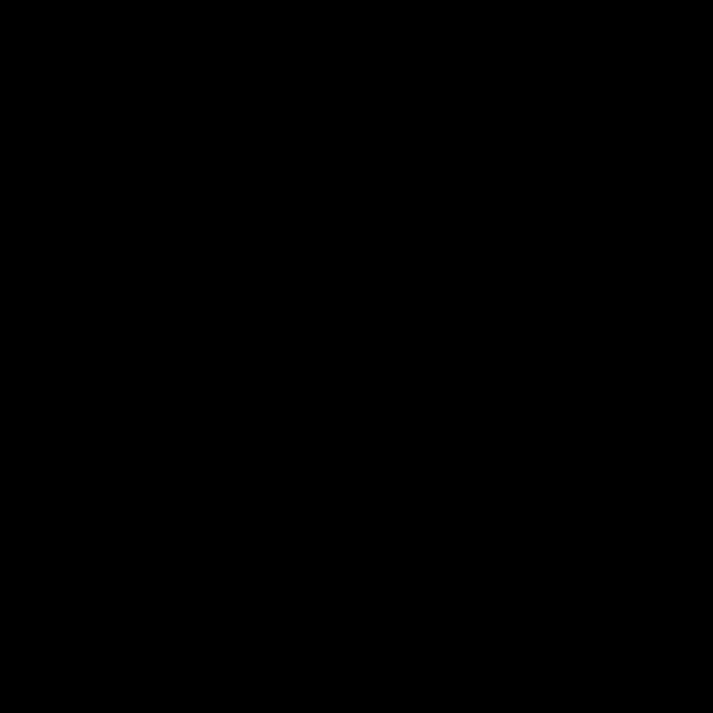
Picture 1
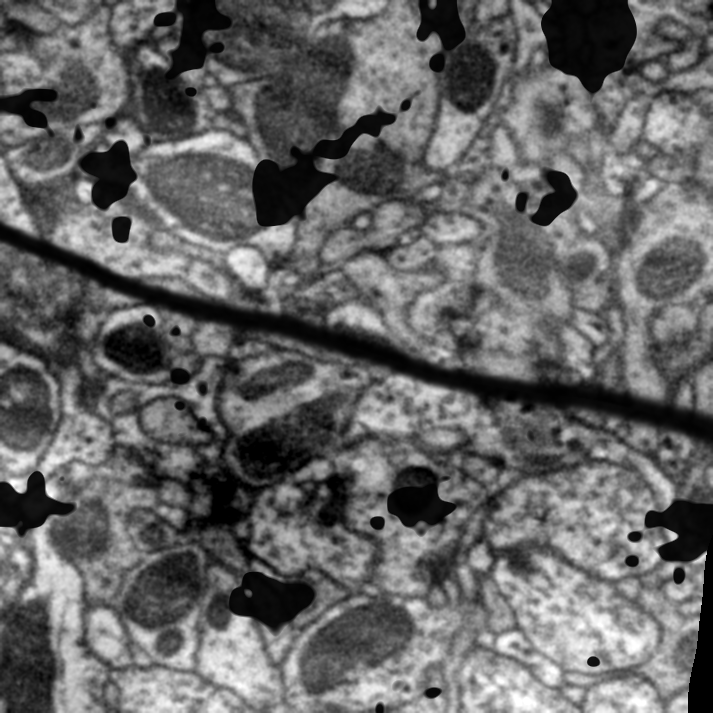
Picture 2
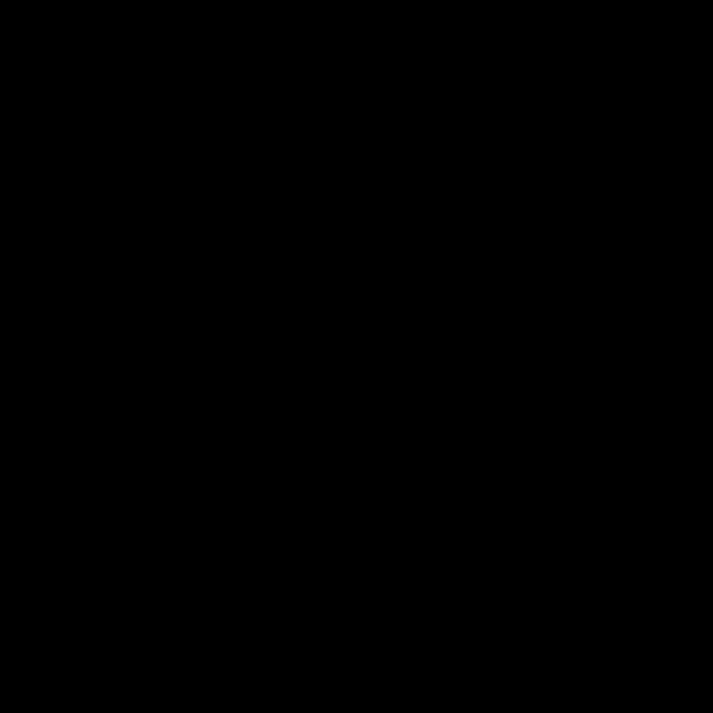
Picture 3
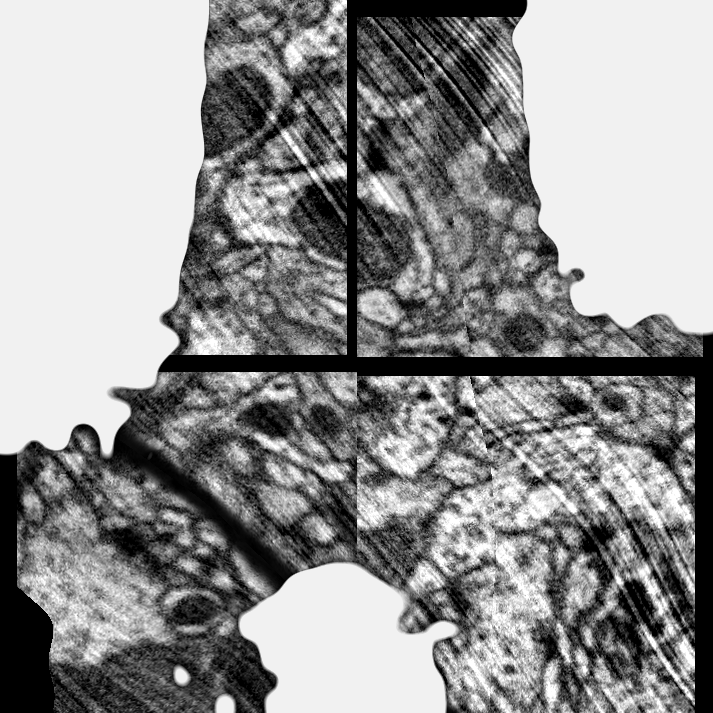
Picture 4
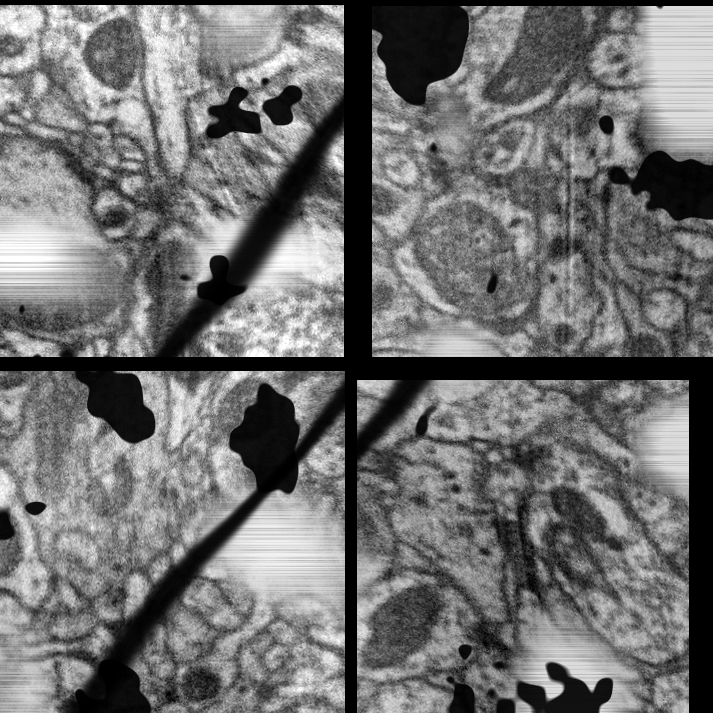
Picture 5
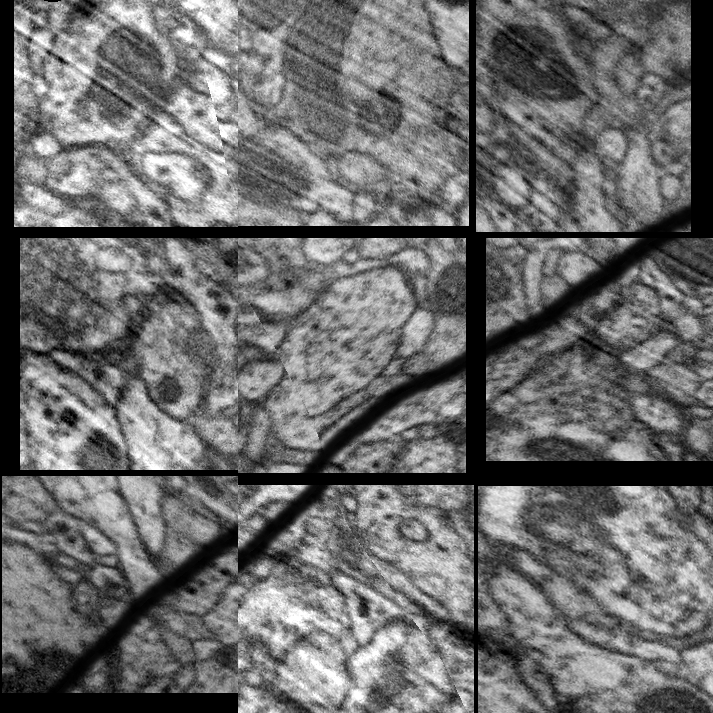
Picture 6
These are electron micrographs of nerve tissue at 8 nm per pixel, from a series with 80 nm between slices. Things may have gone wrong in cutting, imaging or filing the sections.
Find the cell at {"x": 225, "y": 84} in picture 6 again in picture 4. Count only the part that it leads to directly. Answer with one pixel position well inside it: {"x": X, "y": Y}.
{"x": 288, "y": 146}

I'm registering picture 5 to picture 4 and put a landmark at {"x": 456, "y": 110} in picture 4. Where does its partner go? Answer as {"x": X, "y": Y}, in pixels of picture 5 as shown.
{"x": 62, "y": 437}

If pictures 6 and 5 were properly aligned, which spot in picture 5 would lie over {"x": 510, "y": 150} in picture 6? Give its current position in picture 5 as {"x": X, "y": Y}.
{"x": 212, "y": 503}

